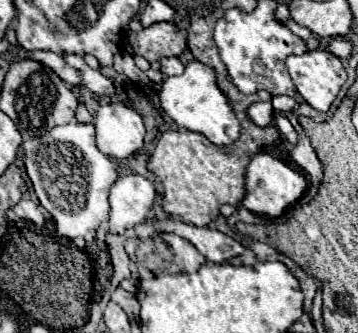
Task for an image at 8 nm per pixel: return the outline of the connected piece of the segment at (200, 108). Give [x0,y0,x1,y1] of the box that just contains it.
[160,60,240,144]

